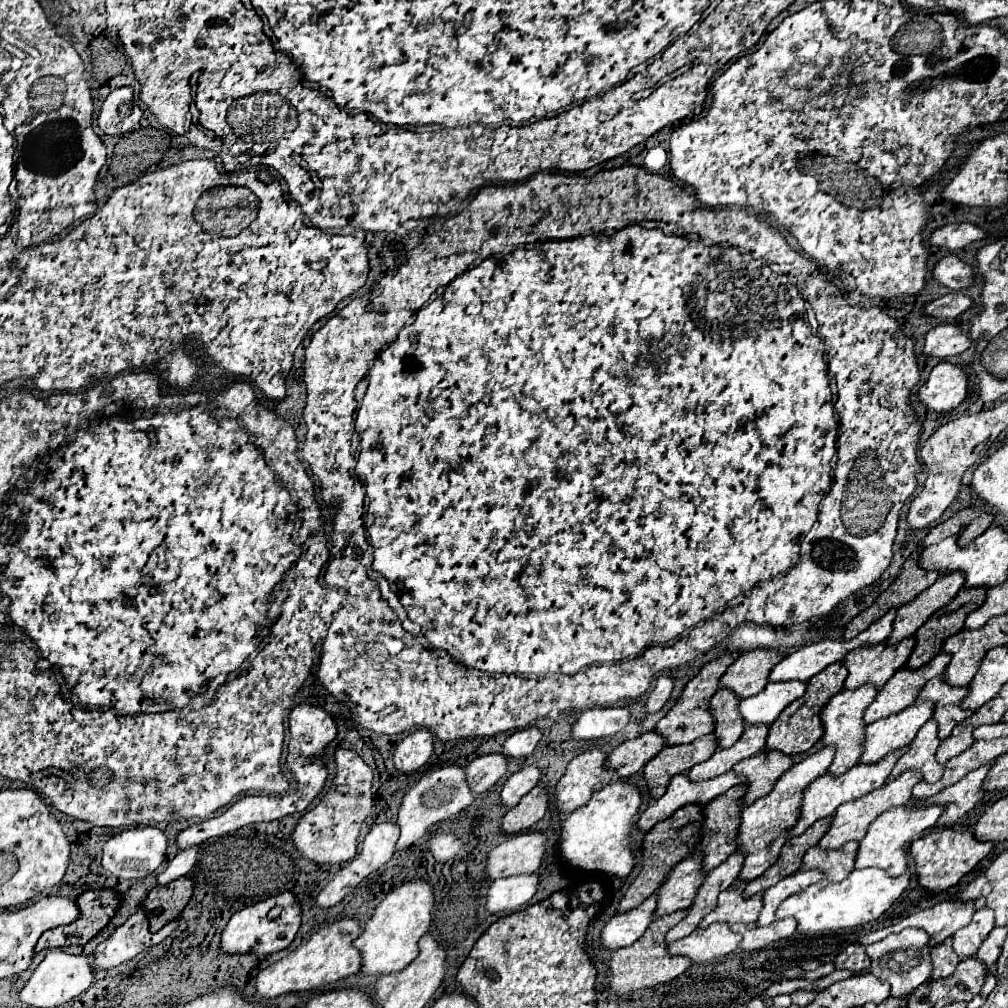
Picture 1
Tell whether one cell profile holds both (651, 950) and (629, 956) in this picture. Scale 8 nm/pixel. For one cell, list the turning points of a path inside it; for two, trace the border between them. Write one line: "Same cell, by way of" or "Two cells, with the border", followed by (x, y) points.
Same cell, by way of (639, 954)

